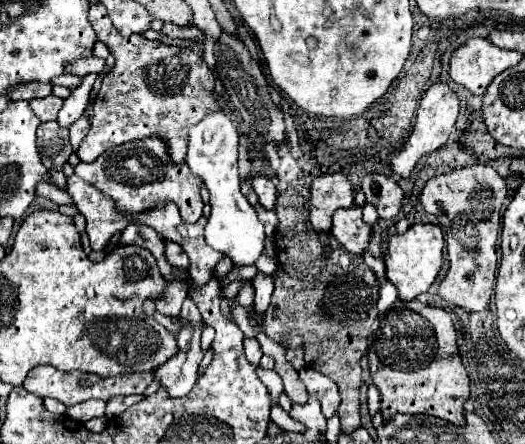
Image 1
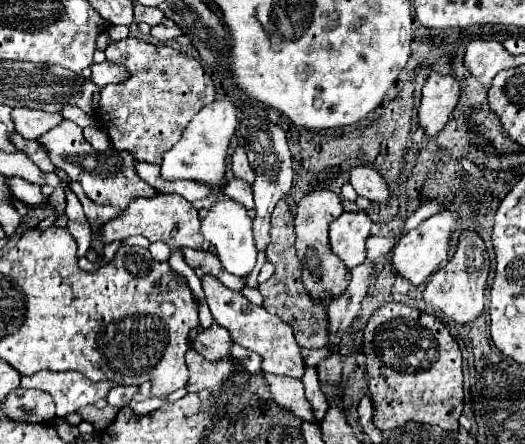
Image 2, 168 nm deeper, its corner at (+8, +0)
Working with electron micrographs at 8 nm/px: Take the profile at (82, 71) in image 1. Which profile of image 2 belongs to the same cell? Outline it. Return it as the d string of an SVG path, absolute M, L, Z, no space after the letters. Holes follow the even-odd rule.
M102 62L102 64L92 64L92 80L96 86L106 86L106 84L120 84L130 78L130 72L122 64L112 64L112 62Z

